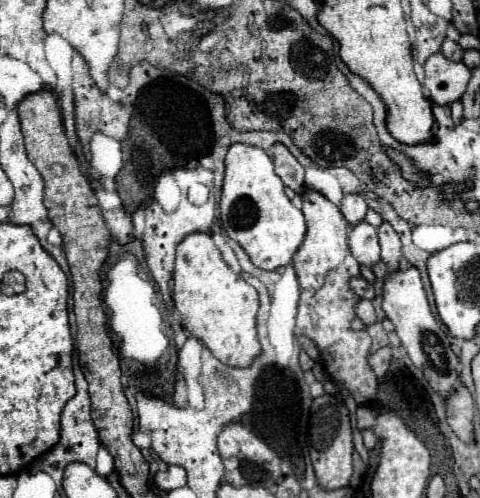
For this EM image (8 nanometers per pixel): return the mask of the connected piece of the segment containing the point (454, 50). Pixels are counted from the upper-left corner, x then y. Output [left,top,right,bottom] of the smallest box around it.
[441,39,463,61]

